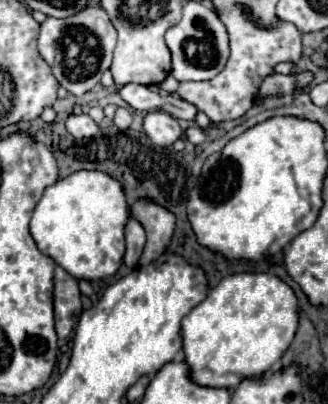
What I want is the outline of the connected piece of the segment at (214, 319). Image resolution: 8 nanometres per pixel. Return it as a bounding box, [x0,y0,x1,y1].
[184,274,298,388]

